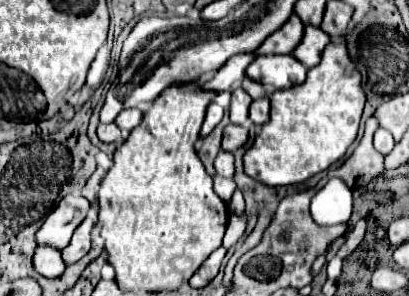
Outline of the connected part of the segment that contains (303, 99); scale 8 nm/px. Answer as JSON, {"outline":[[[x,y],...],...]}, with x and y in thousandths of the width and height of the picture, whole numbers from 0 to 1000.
{"outline":[[[836,125],[831,139],[812,139],[792,166],[787,206],[768,233],[753,240],[743,280],[733,280],[729,294],[670,307],[660,321],[660,409],[641,422],[641,443],[626,463],[621,490],[601,510],[597,578],[616,605],[626,605],[645,625],[680,632],[680,625],[738,618],[753,598],[773,591],[778,578],[802,571],[817,544],[826,544],[851,510],[851,497],[870,470],[890,348],[895,348],[895,314],[885,301],[885,253],[851,179],[846,132]]]}

